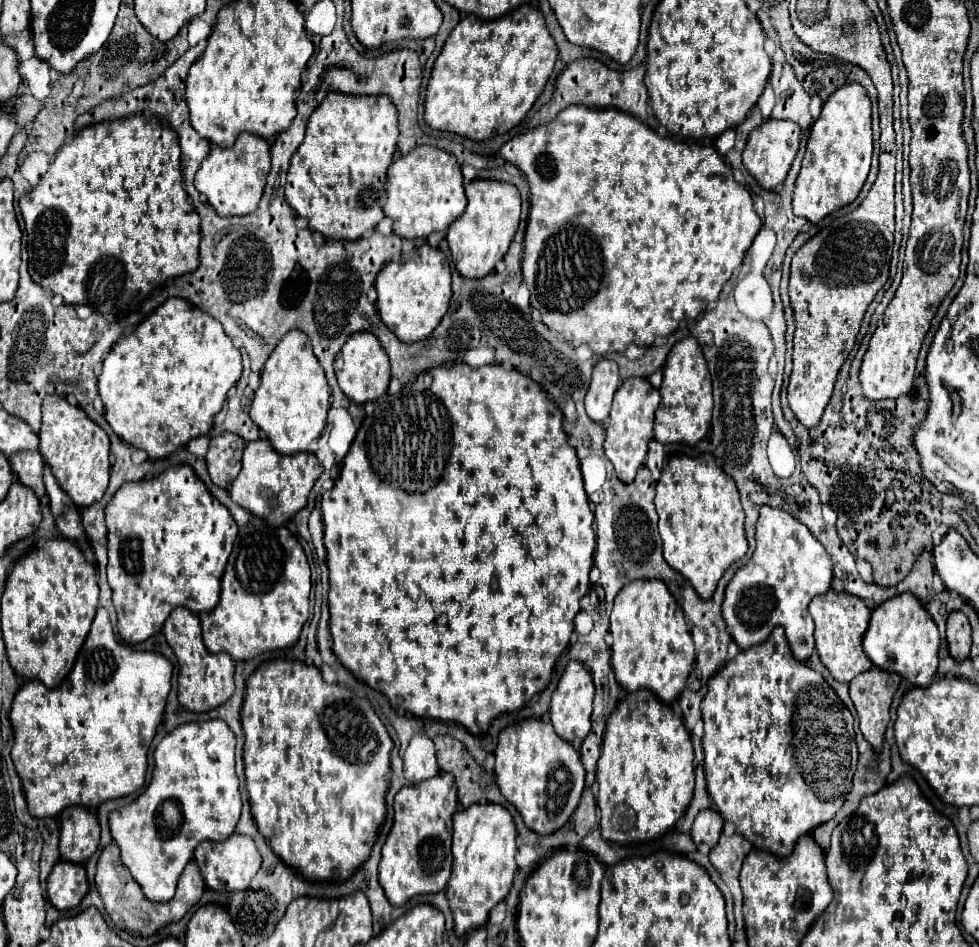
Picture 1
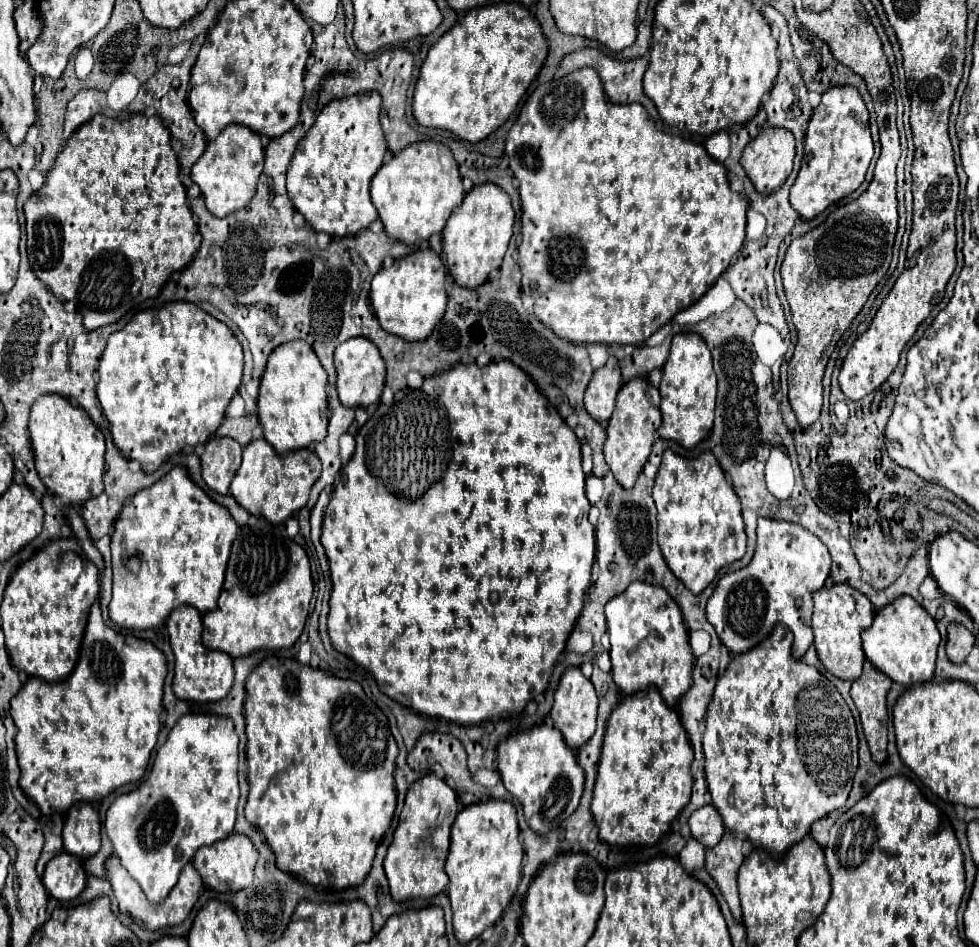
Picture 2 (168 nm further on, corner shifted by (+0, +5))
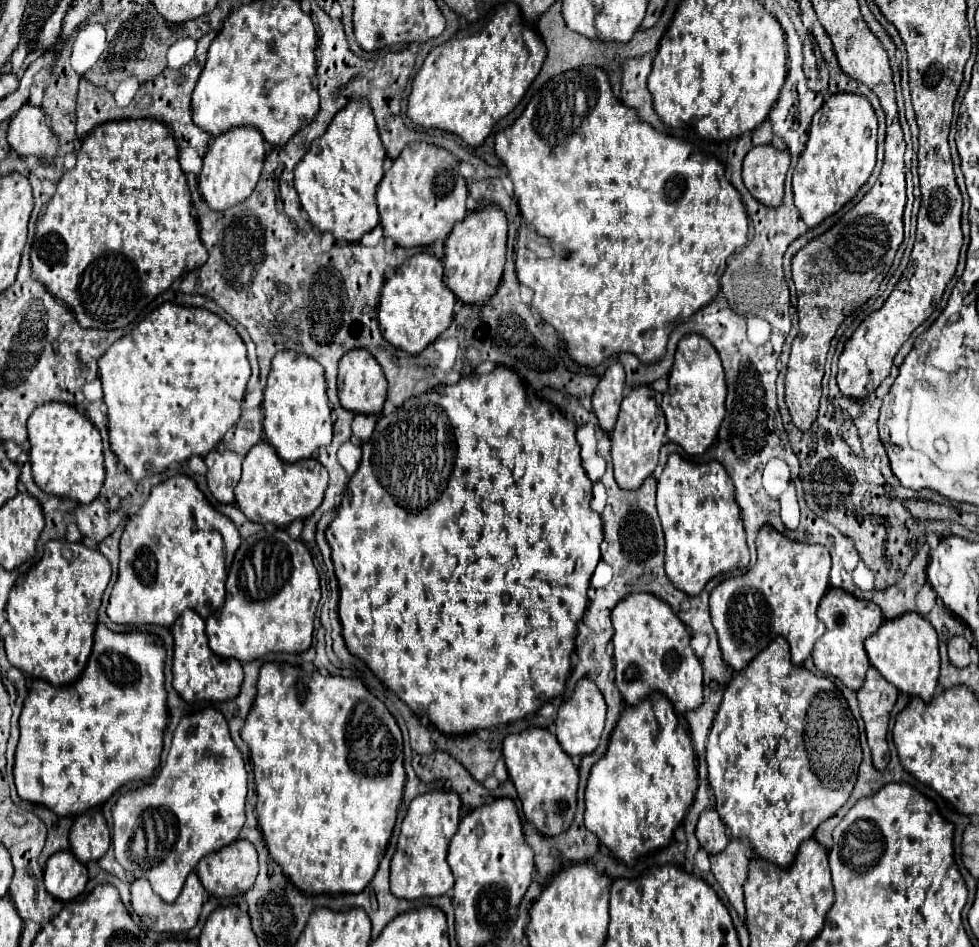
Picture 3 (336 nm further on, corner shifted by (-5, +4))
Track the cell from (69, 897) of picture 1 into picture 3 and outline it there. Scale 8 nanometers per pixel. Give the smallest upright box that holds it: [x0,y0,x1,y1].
[44,851,88,901]

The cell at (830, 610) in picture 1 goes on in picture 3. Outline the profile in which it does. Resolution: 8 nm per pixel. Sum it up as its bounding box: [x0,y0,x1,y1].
[812,587,884,691]

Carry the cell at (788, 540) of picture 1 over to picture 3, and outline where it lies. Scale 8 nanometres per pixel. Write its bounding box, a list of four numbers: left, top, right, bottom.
[710,525,830,671]

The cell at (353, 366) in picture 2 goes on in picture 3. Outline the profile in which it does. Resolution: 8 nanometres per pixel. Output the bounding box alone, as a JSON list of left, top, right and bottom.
[338,349,386,415]

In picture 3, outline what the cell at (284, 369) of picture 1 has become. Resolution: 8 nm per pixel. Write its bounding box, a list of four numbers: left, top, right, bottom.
[264,351,332,461]

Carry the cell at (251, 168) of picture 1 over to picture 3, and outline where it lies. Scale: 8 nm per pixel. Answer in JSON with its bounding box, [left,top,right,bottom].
[198,127,266,211]

